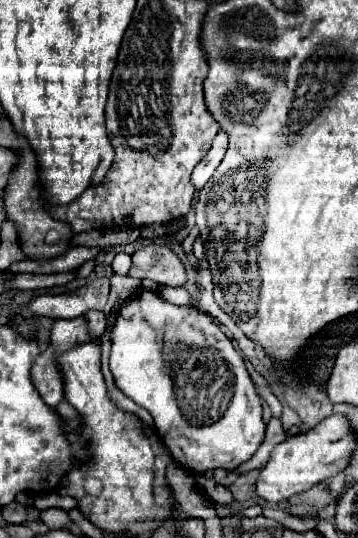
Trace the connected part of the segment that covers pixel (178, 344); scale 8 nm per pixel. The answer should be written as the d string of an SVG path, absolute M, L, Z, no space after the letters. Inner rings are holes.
M144 290L142 294L138 294L136 298L124 302L122 308L120 308L120 312L118 312L118 316L116 316L114 328L112 328L109 368L112 376L114 376L114 384L116 384L130 400L134 400L138 406L146 408L146 410L152 414L154 424L156 424L156 428L158 428L158 434L160 434L162 442L168 446L168 450L172 452L172 456L174 456L182 466L186 466L188 470L192 470L192 472L196 472L196 474L204 474L204 472L216 470L216 468L224 468L224 470L228 470L228 468L238 468L240 464L244 464L244 462L248 462L248 460L252 458L252 454L258 450L258 446L260 446L262 440L264 440L264 430L266 430L266 426L264 426L264 422L262 422L262 402L260 402L260 398L258 398L258 394L256 394L256 390L254 390L254 384L252 384L252 380L250 380L250 376L248 376L248 370L246 370L244 360L242 360L242 356L240 356L240 350L238 350L238 348L234 346L234 342L220 330L220 326L214 324L212 316L196 310L194 306L174 306L174 304L166 302L164 298L160 298L156 292L146 292L146 290ZM188 340L210 340L210 346L208 346L208 348L188 348L188 344L186 344Z

